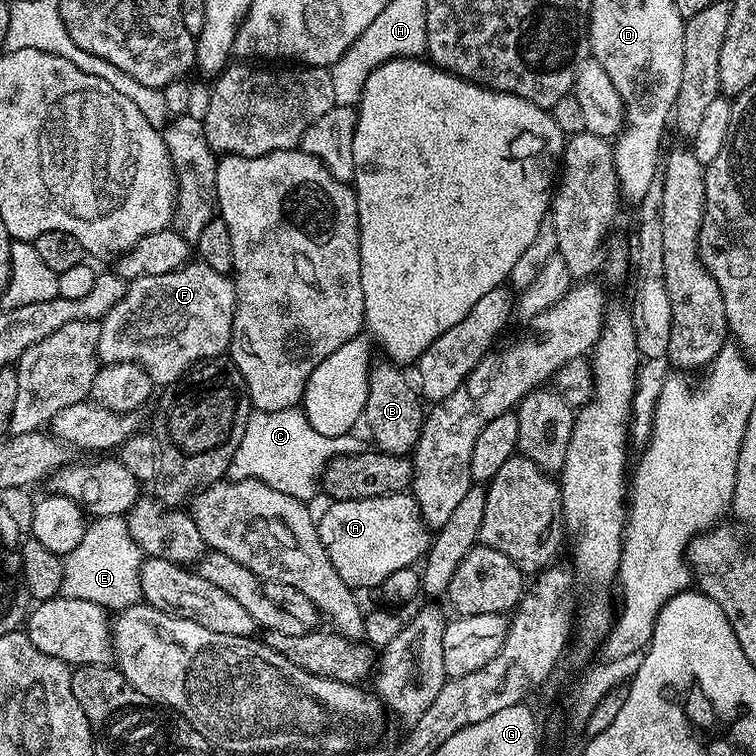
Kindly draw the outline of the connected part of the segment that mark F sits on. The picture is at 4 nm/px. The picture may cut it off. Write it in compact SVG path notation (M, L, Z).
M189 262L170 274L150 274L128 284L122 302L99 321L100 337L96 355L104 364L134 362L150 374L153 385L171 386L190 368L211 361L229 351L232 343L232 323L236 309L236 286L225 273L210 270L202 262Z

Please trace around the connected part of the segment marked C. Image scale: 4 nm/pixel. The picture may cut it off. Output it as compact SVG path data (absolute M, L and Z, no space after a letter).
M296 408L277 412L253 411L246 422L246 434L242 434L238 450L234 450L228 476L233 480L261 480L274 490L282 490L282 494L290 494L290 498L308 502L318 492L320 475L328 462L335 456L349 456L354 451L350 441L342 436L318 434L303 411Z

